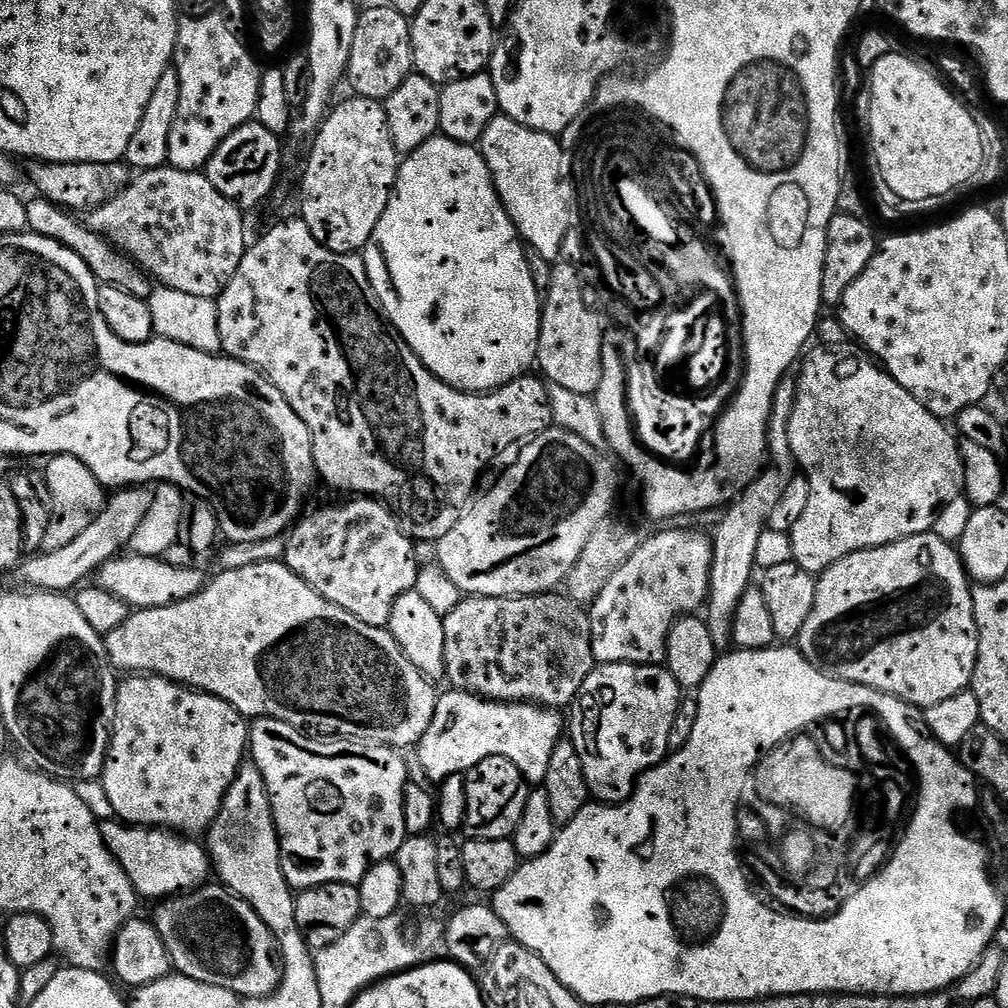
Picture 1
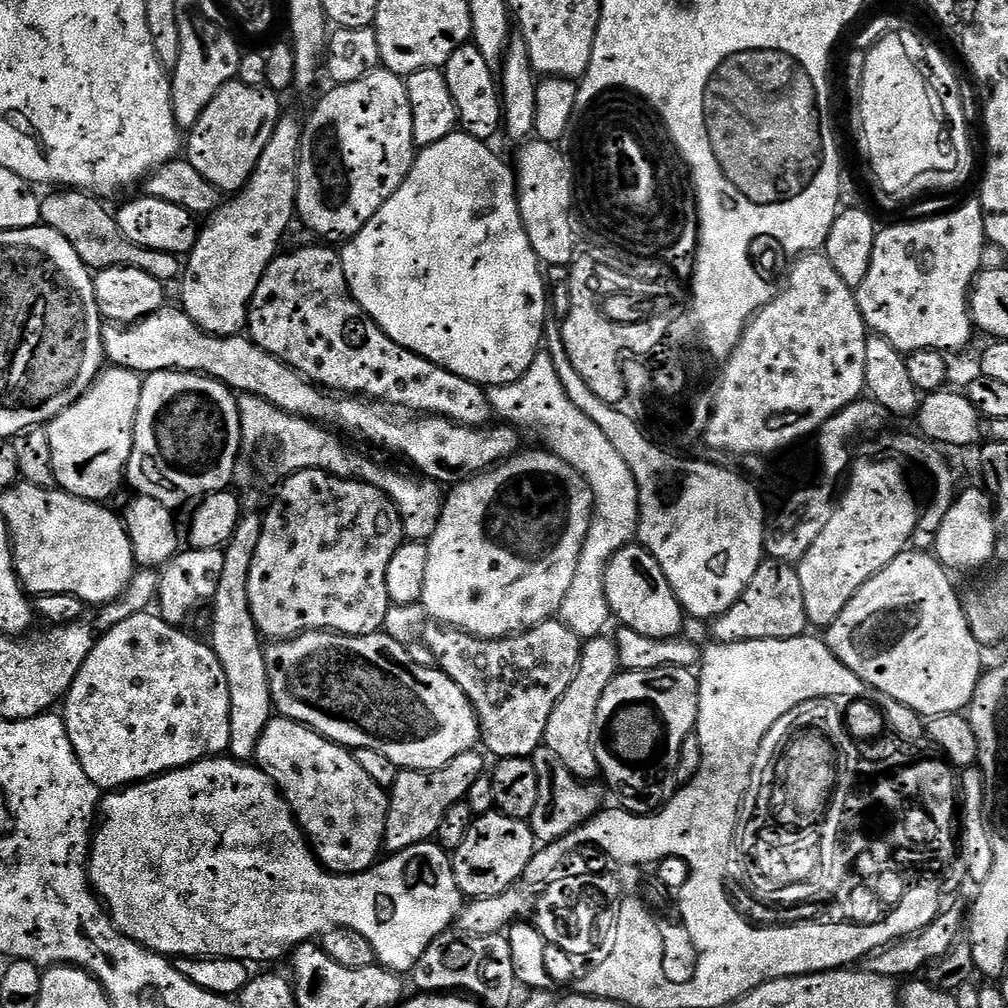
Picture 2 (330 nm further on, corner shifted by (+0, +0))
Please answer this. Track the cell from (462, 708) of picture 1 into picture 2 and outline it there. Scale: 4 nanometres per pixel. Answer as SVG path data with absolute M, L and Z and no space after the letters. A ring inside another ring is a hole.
M473 750L458 754L458 758L433 772L397 771L396 781L388 792L388 817L384 830L384 848L389 853L401 852L415 844L429 843L435 837L442 814L446 814L454 802L465 799L470 786L478 777L485 775L484 760L478 753Z

